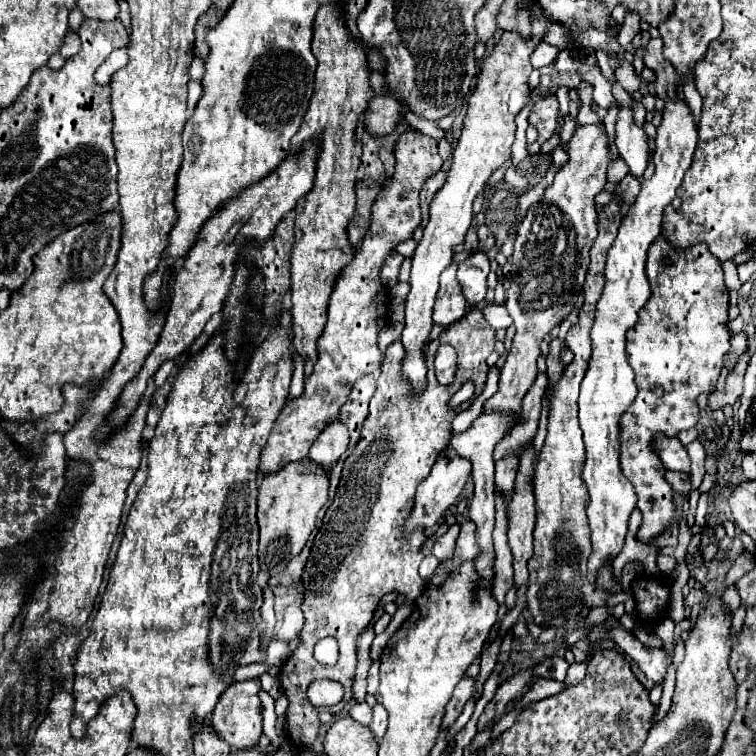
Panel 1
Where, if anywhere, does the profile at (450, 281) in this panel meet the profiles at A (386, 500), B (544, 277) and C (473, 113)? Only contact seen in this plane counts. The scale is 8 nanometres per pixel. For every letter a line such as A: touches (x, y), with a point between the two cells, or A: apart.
A: touches (456, 320)
B: apart
C: touches (437, 292)

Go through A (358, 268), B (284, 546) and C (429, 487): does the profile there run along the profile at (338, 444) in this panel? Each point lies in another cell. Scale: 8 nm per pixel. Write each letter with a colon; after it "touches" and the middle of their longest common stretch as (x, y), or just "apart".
A: touches (319, 434)
B: touches (317, 464)
C: apart

